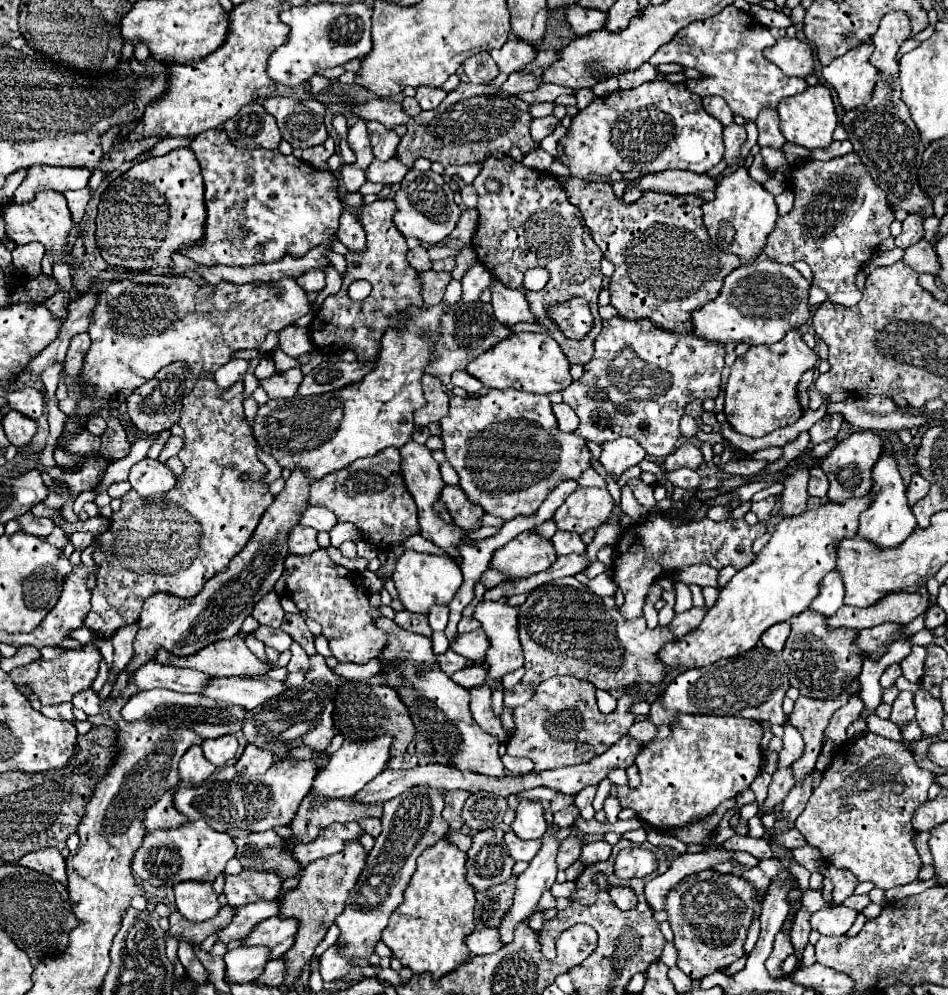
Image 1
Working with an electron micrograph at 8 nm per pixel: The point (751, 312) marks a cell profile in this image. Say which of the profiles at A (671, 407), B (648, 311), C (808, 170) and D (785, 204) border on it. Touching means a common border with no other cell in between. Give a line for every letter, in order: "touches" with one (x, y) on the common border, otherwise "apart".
A: touches (707, 340)
B: touches (712, 299)
C: touches (775, 260)
D: apart

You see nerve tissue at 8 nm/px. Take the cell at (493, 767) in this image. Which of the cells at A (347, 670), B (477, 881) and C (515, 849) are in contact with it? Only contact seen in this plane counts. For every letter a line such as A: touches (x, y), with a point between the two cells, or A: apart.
A: touches (379, 663)
B: apart
C: apart

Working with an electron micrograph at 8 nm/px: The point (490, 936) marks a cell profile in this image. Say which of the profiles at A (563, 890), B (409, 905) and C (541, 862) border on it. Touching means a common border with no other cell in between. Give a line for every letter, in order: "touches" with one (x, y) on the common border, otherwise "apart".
A: apart
B: touches (466, 943)
C: touches (499, 936)

